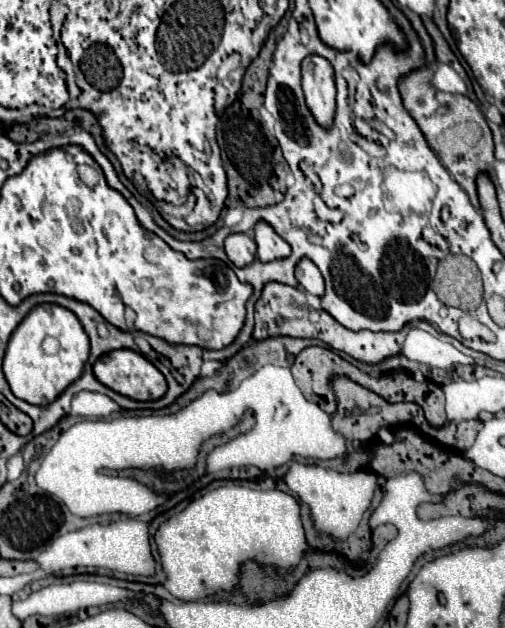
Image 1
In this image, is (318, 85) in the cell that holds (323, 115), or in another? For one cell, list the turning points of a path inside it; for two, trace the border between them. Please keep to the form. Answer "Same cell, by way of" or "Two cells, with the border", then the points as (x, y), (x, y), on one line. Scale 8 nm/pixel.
Same cell, by way of (316, 94)

